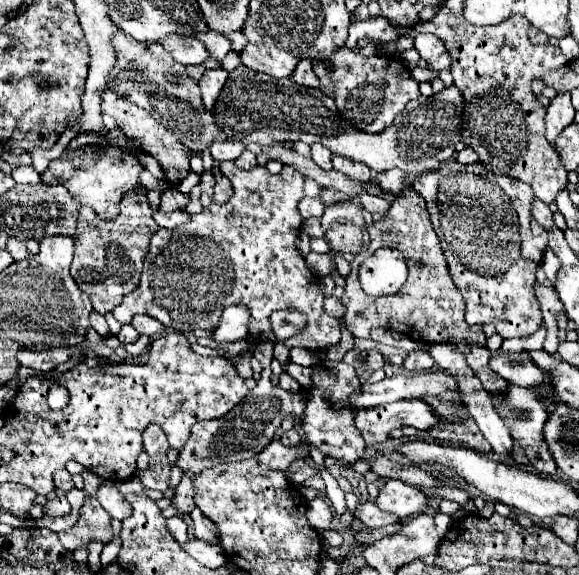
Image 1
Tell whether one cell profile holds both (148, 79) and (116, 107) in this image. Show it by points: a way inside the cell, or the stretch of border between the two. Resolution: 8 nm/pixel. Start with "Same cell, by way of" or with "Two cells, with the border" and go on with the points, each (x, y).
Two cells, with the border (106, 90), (112, 91), (119, 97), (124, 97), (132, 102), (132, 104), (143, 108), (154, 120), (160, 122), (166, 130), (172, 132)

